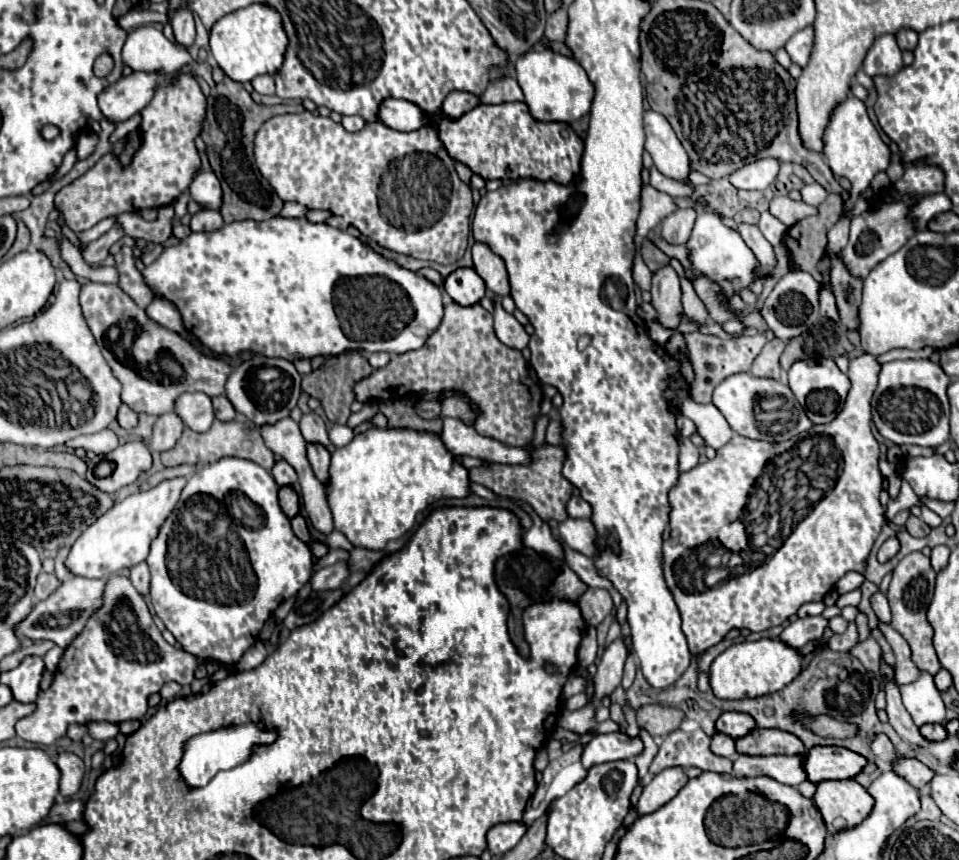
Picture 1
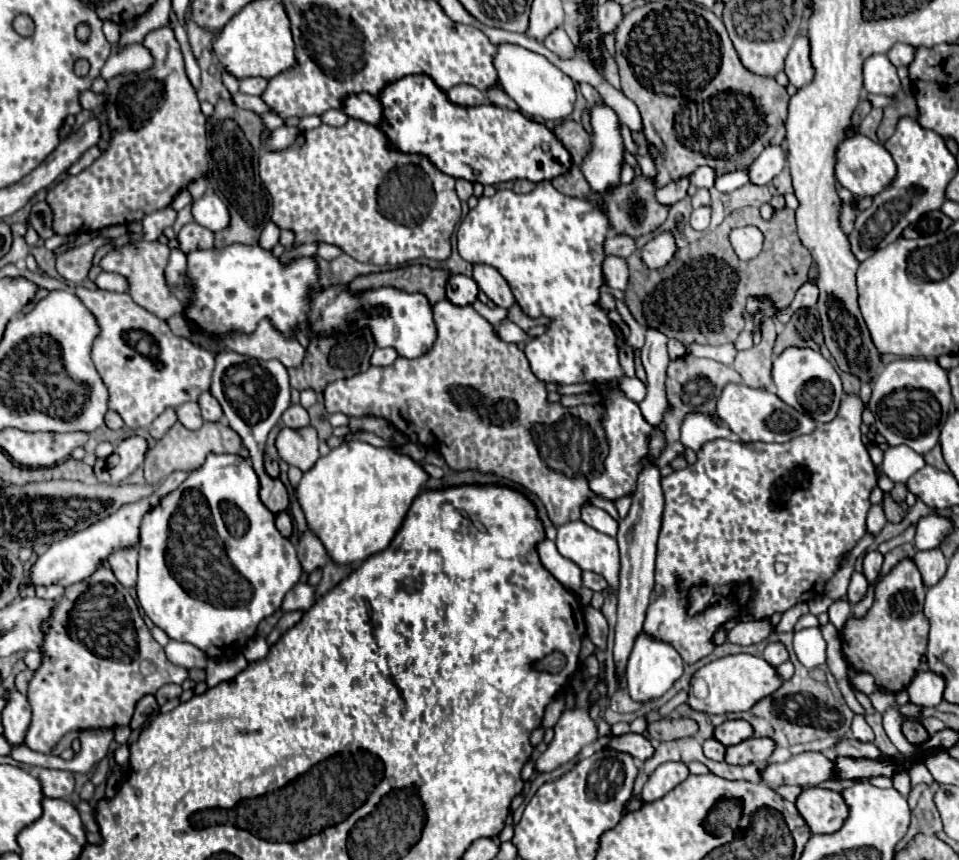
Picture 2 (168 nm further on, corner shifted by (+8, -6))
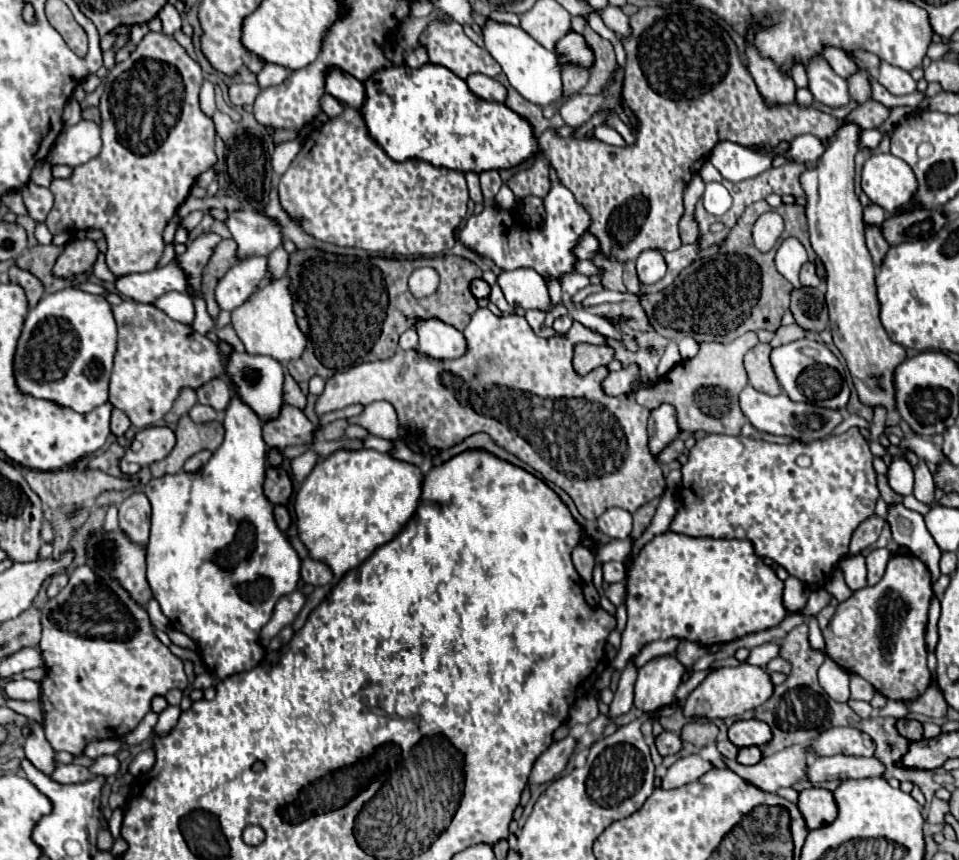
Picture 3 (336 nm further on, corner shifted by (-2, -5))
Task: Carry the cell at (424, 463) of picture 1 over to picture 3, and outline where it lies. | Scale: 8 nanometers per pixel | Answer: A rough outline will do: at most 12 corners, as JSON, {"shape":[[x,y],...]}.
{"shape":[[373,449],[319,461],[297,535],[339,581],[401,531],[419,467]]}

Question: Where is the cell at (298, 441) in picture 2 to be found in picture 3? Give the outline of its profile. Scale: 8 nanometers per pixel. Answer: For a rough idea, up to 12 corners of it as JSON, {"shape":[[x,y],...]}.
{"shape":[[281,407],[263,423],[263,441],[285,449],[289,437],[311,443],[315,425],[301,409]]}

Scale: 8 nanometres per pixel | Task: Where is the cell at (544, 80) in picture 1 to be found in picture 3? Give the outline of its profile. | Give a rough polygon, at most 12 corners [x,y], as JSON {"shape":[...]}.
{"shape":[[487,17],[485,49],[541,107],[561,101],[561,67],[521,27]]}

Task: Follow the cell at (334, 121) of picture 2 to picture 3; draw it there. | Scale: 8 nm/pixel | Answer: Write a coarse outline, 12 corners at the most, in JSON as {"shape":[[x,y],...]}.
{"shape":[[325,93],[321,97],[321,111],[329,117],[343,113],[343,107]]}

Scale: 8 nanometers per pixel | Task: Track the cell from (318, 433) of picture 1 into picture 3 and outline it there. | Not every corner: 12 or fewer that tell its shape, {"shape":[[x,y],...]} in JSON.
{"shape":[[285,371],[285,401],[305,407],[305,395],[295,379]]}

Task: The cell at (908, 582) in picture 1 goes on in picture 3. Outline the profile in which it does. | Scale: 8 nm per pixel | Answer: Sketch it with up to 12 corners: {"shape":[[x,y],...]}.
{"shape":[[915,555],[837,605],[859,617],[823,629],[825,655],[887,699],[931,683],[933,589]]}

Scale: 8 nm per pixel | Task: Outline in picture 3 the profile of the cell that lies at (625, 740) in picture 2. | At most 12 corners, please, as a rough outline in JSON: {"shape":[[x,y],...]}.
{"shape":[[663,733],[655,739],[663,757],[683,749],[681,737]]}

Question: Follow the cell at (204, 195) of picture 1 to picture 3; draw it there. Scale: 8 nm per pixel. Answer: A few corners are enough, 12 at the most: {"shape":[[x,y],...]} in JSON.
{"shape":[[261,211],[229,213],[237,261],[267,257],[283,243]]}

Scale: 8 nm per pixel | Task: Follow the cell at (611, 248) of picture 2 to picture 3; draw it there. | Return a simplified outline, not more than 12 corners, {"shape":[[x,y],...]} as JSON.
{"shape":[[589,233],[581,235],[573,255],[591,259],[599,253],[599,241]]}

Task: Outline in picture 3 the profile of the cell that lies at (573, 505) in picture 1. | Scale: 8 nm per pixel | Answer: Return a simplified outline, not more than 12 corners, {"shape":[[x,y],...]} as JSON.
{"shape":[[613,507],[597,519],[597,529],[627,539],[633,529],[629,511]]}

